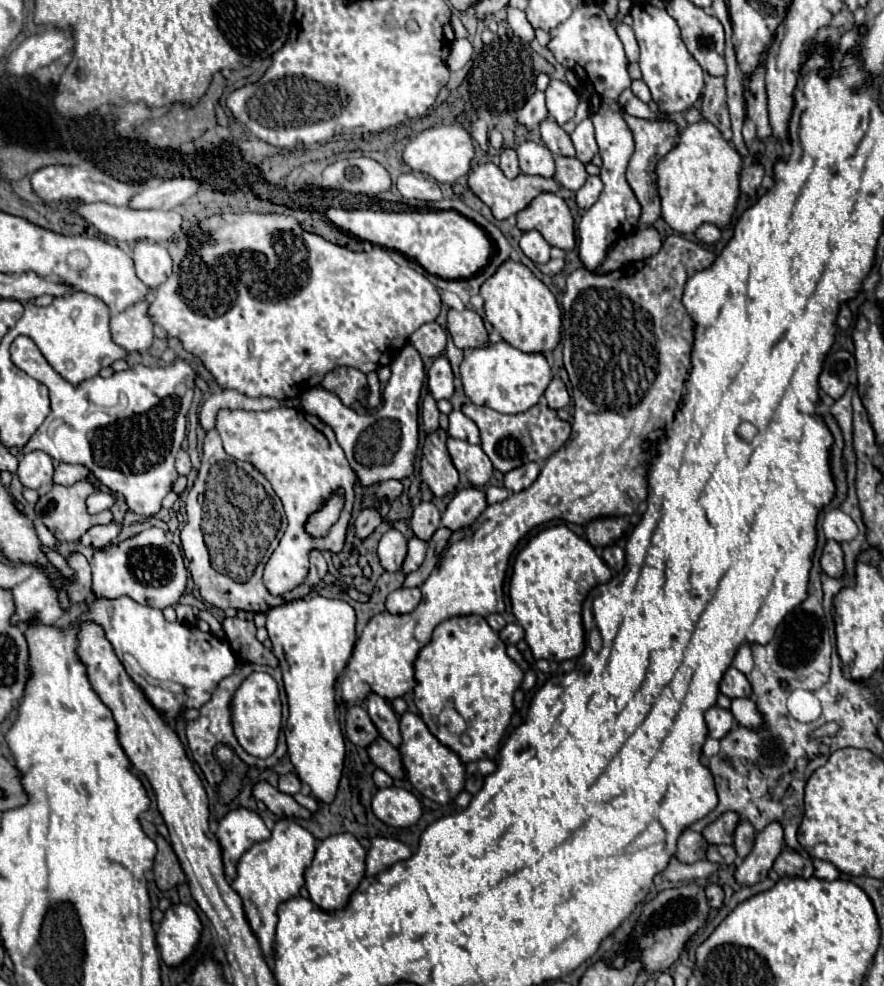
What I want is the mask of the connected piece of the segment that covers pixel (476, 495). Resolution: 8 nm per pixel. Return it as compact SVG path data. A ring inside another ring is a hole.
M475 487L461 489L447 505L441 517L441 525L451 531L467 529L483 513L485 507L487 507L487 501L485 501L483 489L475 489Z

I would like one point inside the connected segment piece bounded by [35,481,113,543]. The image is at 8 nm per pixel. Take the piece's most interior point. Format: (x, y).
(62, 509)

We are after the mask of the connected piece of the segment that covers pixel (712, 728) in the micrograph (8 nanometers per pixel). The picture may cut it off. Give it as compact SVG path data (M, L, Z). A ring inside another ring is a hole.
M713 705L705 713L705 721L707 721L707 727L709 727L709 737L713 737L713 739L725 737L731 731L731 727L735 725L735 719L733 719L731 711L721 709L719 705Z

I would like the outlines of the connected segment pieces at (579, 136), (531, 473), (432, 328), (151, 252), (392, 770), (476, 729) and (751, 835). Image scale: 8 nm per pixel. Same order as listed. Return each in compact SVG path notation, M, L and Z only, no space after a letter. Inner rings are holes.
M589 117L583 119L583 121L575 127L575 131L571 133L571 141L573 141L575 149L577 149L577 159L583 161L585 165L591 163L593 155L597 153L597 143L595 143L593 123L591 123Z
M527 463L527 465L521 465L513 471L509 471L503 479L503 485L511 491L511 493L519 493L523 489L527 489L535 479L537 479L537 473L539 473L539 465L537 463Z
M435 321L421 325L411 337L409 343L423 355L423 357L439 357L447 347L447 333Z
M139 241L133 249L133 261L137 277L153 291L171 275L171 255L159 243Z
M379 737L367 751L369 751L371 761L379 769L389 773L393 779L405 779L407 777L407 773L403 773L403 763L401 763L399 751L391 743L387 743L383 737Z
M461 615L443 621L435 633L429 645L425 645L415 661L415 705L429 727L429 731L451 751L455 751L463 763L479 761L479 759L495 759L499 751L499 741L509 725L509 719L515 711L513 705L513 693L523 681L523 669L507 655L505 643L499 639L499 635L489 627L489 623L479 615ZM445 707L453 707L463 715L467 721L467 729L463 733L451 733L445 725L439 725L437 717Z
M741 819L739 827L735 829L735 849L737 849L737 855L741 859L747 857L747 853L751 851L753 841L755 841L755 829L753 829L753 825L747 819Z

